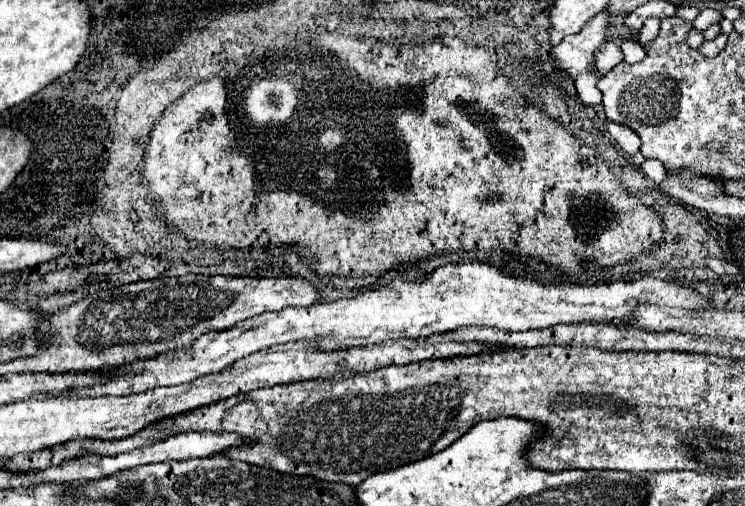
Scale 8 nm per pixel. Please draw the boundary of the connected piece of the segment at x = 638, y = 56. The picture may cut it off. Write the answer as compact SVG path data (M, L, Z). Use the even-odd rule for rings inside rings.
M626 41L620 47L624 54L624 62L626 63L634 64L640 62L646 56L644 49L639 43Z

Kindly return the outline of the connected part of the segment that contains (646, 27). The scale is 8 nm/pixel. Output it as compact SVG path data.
M648 17L640 29L642 35L642 45L646 45L648 41L652 41L660 31L660 19L658 17Z

